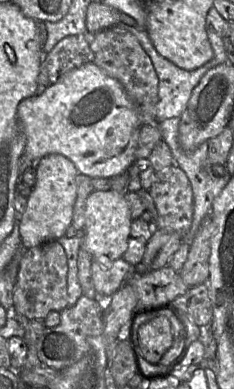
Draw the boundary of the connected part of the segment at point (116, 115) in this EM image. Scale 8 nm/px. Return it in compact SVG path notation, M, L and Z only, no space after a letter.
M87 63L77 69L74 69L63 76L58 82L50 84L40 95L26 98L18 105L18 120L20 127L25 135L24 154L33 162L39 161L41 158L50 154L60 154L69 159L79 173L89 176L90 178L102 177L112 179L126 171L136 162L135 151L139 141L142 122L140 114L135 102L127 95L123 86L114 78L107 75L98 65Z

